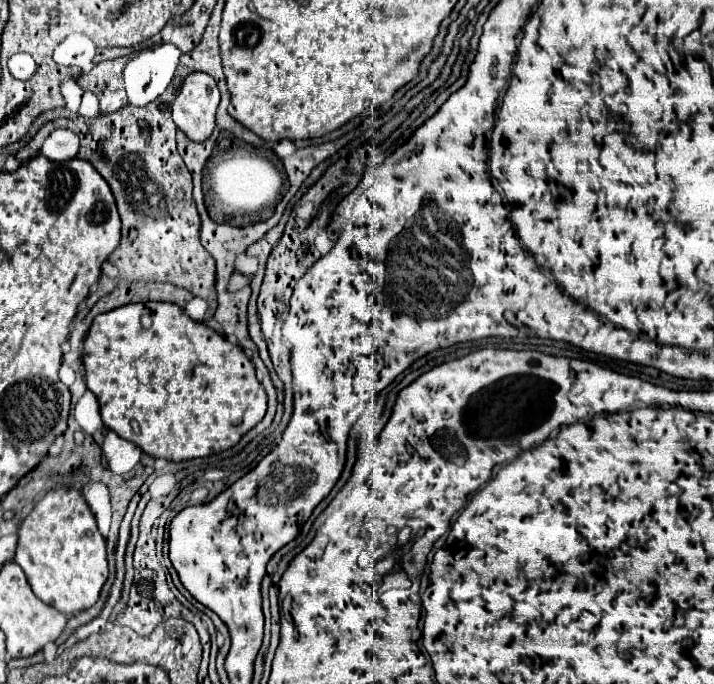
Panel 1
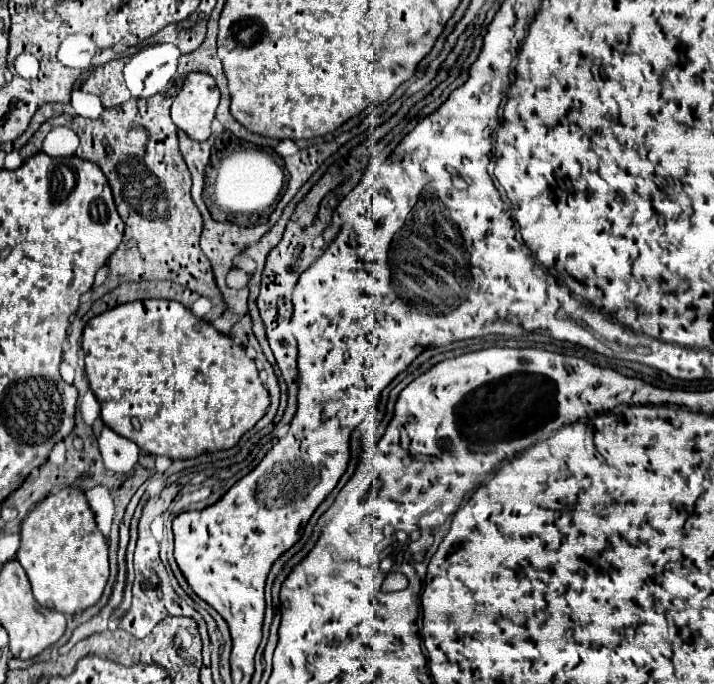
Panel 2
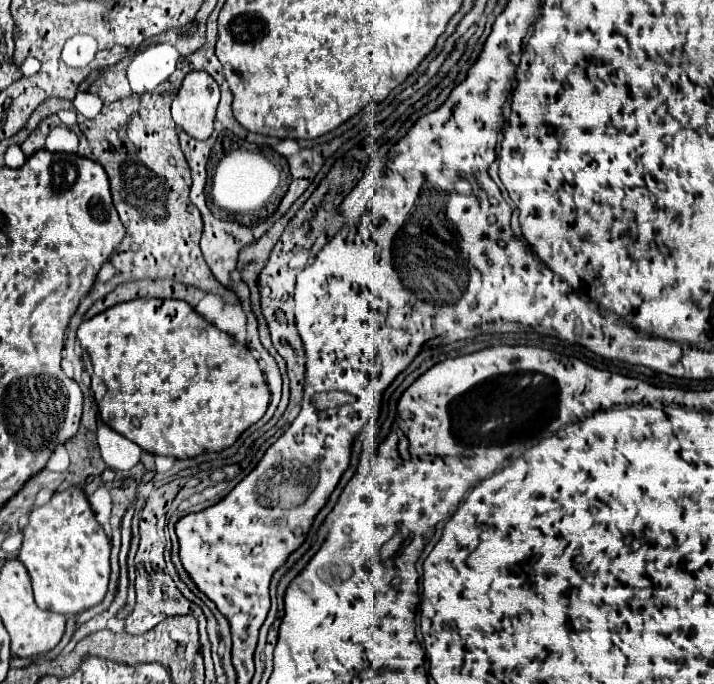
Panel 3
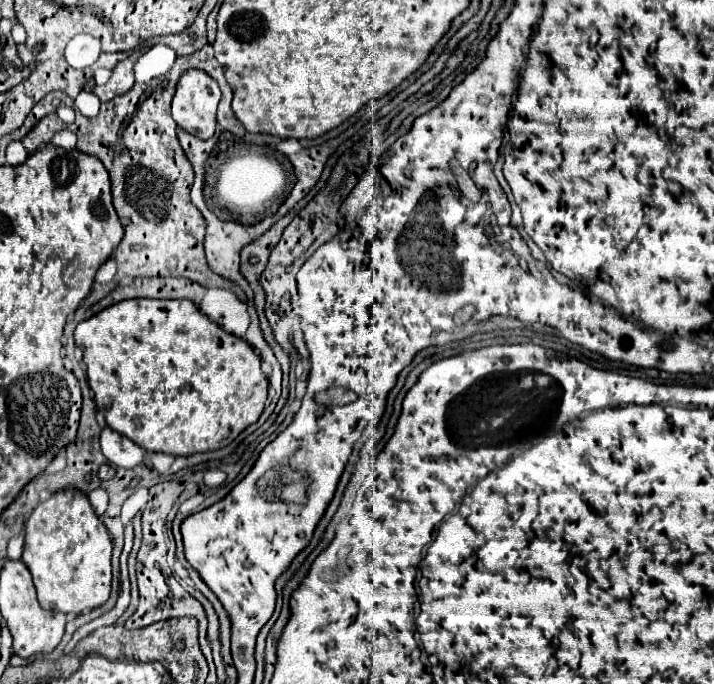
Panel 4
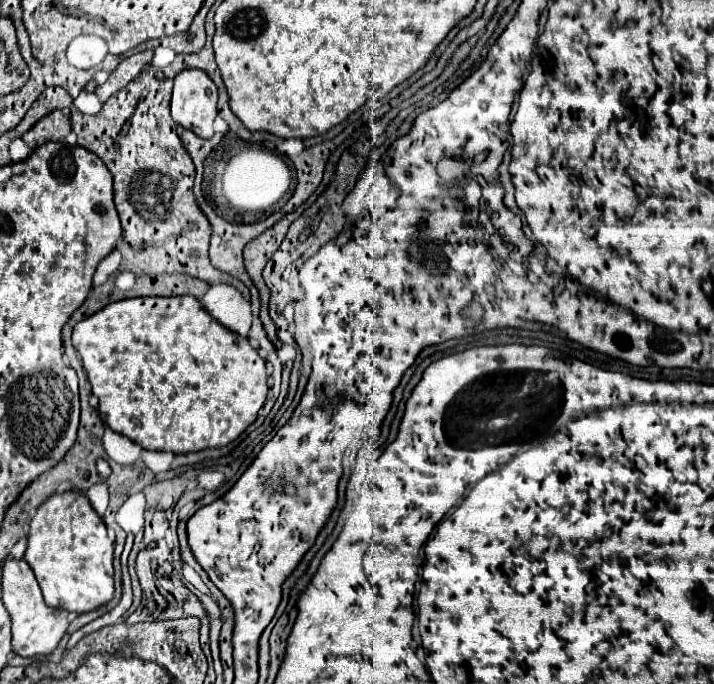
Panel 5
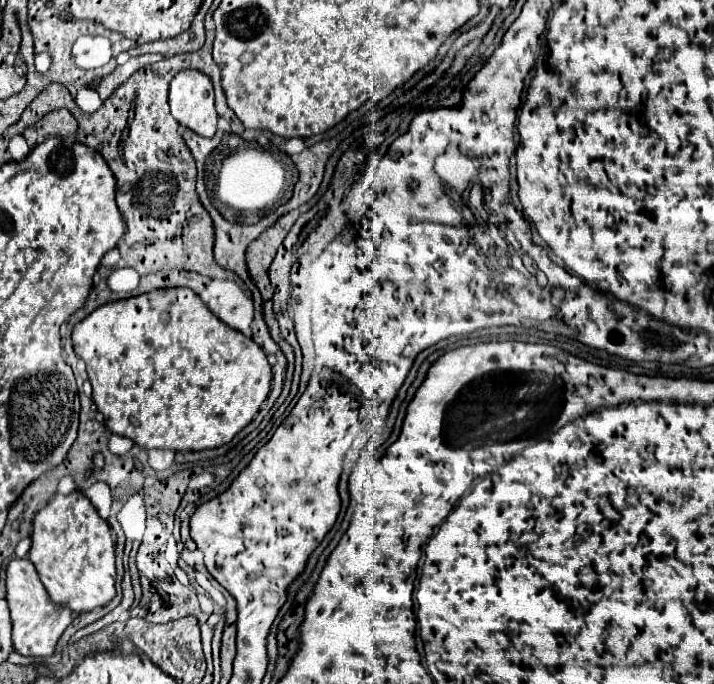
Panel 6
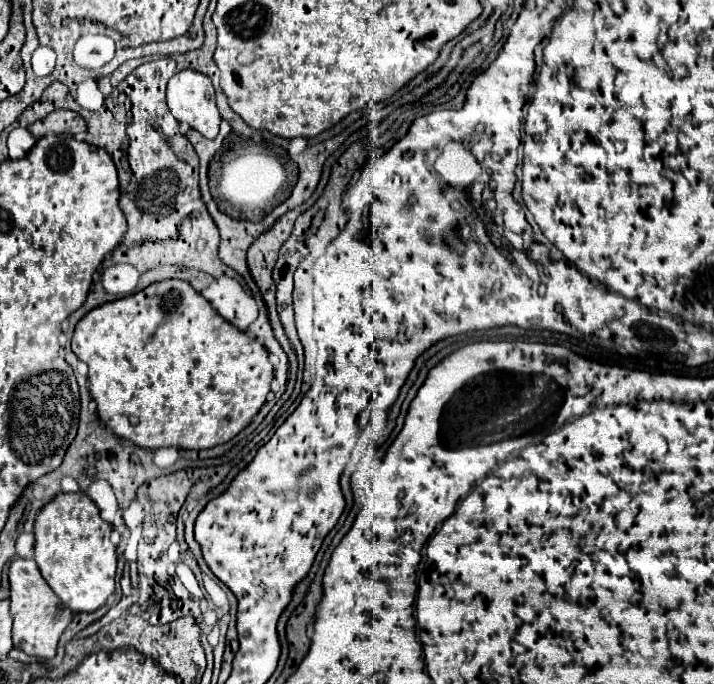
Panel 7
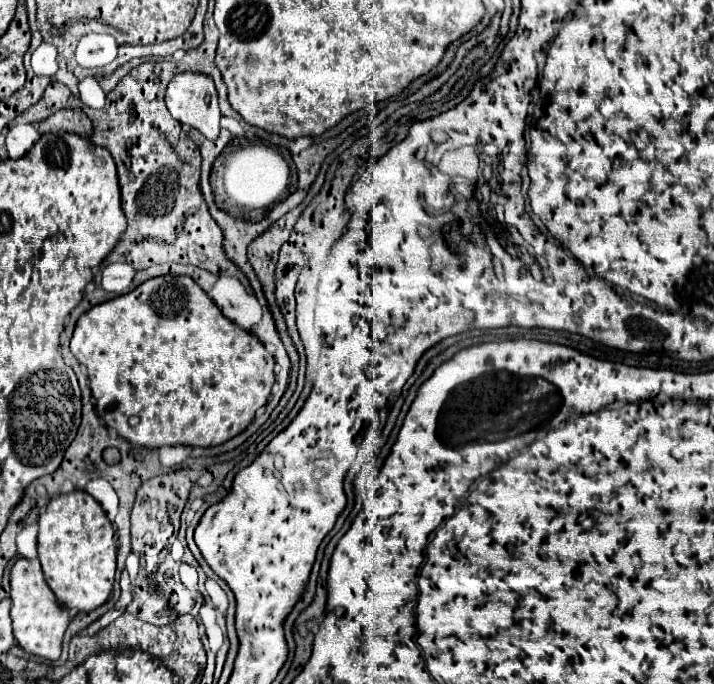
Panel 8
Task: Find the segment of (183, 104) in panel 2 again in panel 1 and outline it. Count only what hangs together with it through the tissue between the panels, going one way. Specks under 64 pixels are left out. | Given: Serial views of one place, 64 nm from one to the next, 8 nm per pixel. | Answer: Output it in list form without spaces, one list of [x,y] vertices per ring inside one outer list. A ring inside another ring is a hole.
[[[192,72],[172,102],[174,124],[196,142],[206,140],[214,130],[214,116],[220,102],[216,80],[204,72]]]

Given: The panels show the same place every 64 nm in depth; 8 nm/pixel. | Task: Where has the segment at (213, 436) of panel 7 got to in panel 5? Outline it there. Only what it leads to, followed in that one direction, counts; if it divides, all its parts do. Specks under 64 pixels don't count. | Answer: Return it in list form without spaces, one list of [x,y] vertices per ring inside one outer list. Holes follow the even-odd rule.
[[[140,296],[140,298],[126,298],[112,302],[98,310],[96,314],[88,316],[86,320],[78,322],[72,330],[72,342],[78,354],[82,356],[84,370],[88,372],[88,380],[92,384],[92,394],[98,398],[98,412],[108,428],[114,432],[128,436],[130,440],[136,440],[144,450],[168,450],[174,454],[188,454],[188,452],[200,452],[206,448],[222,448],[236,440],[254,420],[262,404],[268,396],[268,374],[266,374],[266,360],[254,350],[248,342],[248,338],[234,334],[232,330],[224,328],[220,322],[216,322],[194,296]]]

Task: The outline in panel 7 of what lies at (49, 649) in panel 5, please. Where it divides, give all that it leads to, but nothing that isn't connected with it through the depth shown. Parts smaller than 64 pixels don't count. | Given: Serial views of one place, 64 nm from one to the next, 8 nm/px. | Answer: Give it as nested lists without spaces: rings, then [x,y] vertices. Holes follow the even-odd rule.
[[[24,558],[12,560],[8,576],[10,576],[10,614],[14,620],[12,626],[14,646],[26,652],[28,656],[54,658],[58,640],[72,620],[72,610],[66,608],[52,592],[52,588],[42,580],[42,574],[34,560]]]

